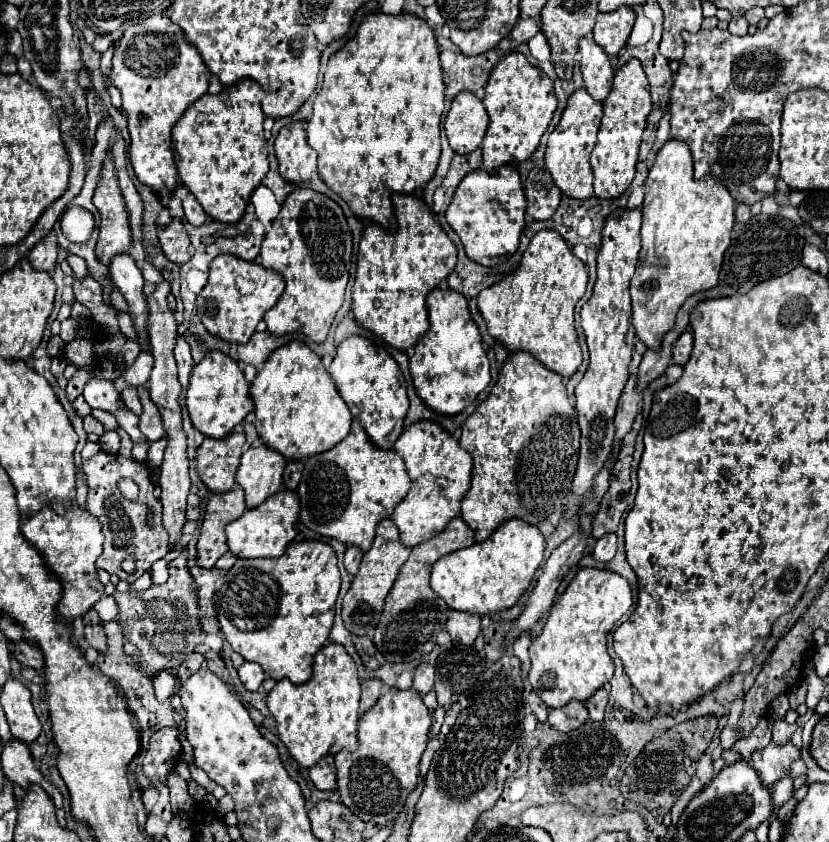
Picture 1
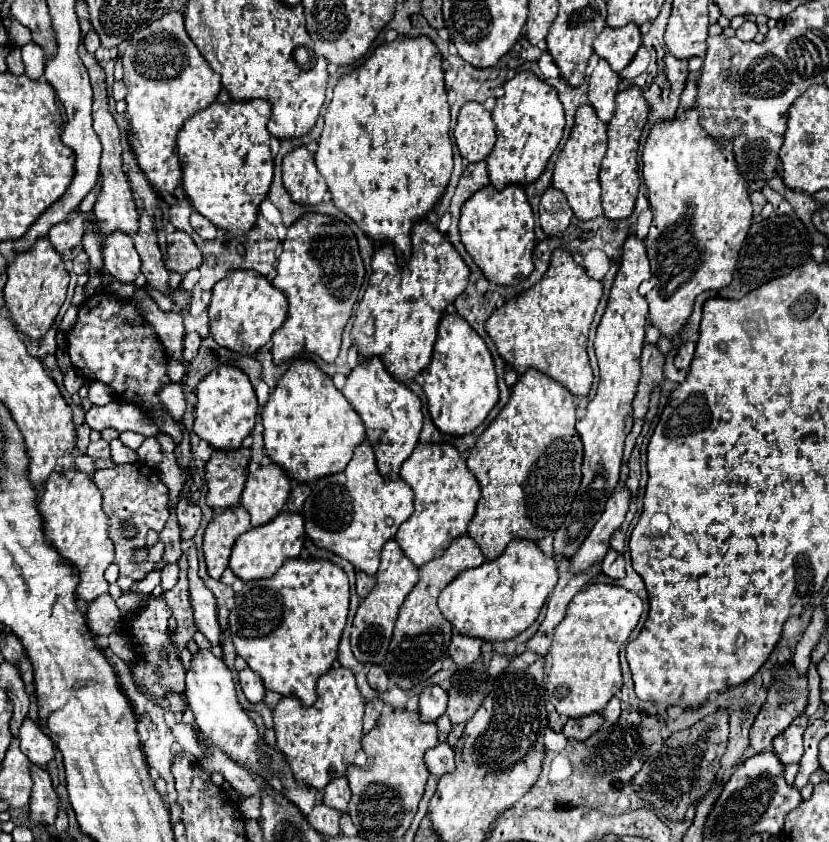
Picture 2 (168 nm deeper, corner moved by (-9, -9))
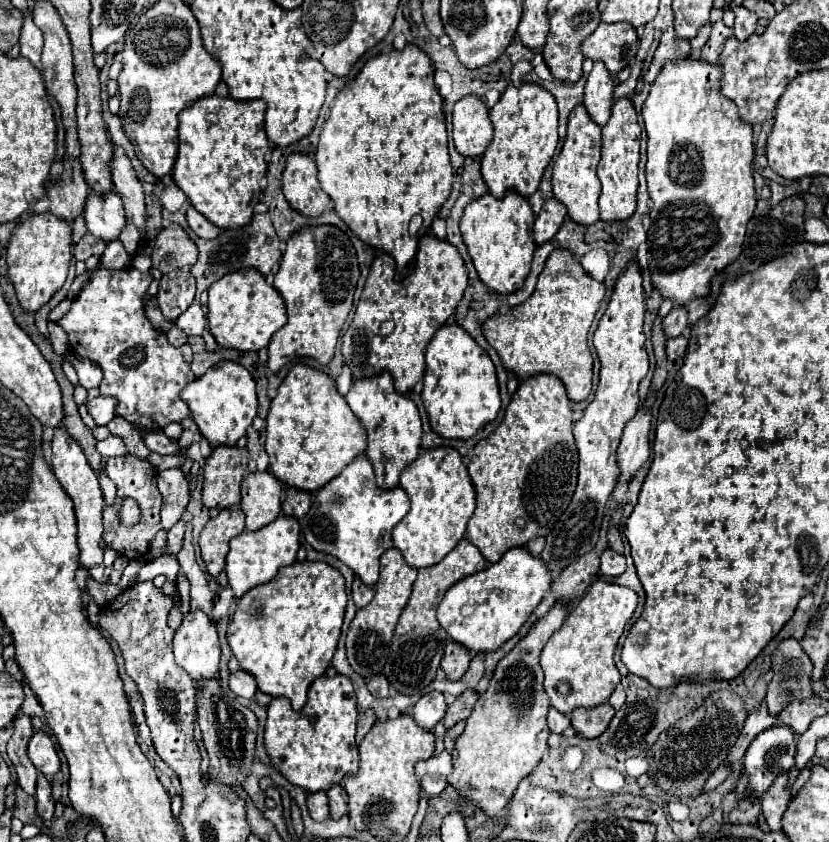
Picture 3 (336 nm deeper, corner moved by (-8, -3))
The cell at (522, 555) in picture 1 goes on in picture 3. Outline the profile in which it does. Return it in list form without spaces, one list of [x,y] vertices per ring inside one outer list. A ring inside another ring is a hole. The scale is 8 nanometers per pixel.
[[[512,547],[498,563],[456,581],[438,605],[438,621],[454,641],[472,653],[496,651],[518,633],[534,607],[548,593],[550,583],[552,573],[540,557],[534,557],[526,547]]]

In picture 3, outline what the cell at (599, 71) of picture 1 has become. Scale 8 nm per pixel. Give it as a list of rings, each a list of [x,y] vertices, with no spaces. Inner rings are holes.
[[[594,61],[594,69],[588,75],[586,89],[584,89],[584,107],[588,115],[598,123],[604,125],[610,117],[614,99],[614,81],[602,61]]]

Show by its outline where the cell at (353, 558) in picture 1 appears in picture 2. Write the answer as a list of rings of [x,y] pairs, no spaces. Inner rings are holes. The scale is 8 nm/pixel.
[[[357,571],[357,595],[359,597],[367,597],[369,591],[373,589],[373,585],[375,585],[375,579],[373,577]]]

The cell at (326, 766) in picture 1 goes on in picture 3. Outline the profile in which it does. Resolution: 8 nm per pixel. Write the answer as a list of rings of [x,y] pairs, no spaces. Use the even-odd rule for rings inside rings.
[[[332,785],[328,789],[328,799],[330,799],[330,817],[340,819],[342,815],[348,813],[348,795],[342,785]]]

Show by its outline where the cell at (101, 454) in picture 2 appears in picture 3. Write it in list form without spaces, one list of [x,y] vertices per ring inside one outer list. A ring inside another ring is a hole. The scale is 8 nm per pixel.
[[[110,435],[110,437],[102,439],[102,441],[98,441],[96,447],[98,447],[98,451],[100,451],[102,457],[120,457],[120,455],[128,453],[126,447],[124,447],[124,443],[122,443],[122,439],[116,437],[116,435]]]

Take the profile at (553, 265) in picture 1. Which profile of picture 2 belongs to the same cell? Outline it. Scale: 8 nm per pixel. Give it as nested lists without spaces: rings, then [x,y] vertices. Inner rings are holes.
[[[557,249],[543,279],[499,307],[487,319],[485,331],[495,341],[499,355],[519,375],[527,369],[537,369],[567,387],[573,395],[585,397],[593,383],[593,371],[587,357],[587,335],[601,295],[601,281],[591,279],[585,269],[573,261],[569,251]]]

